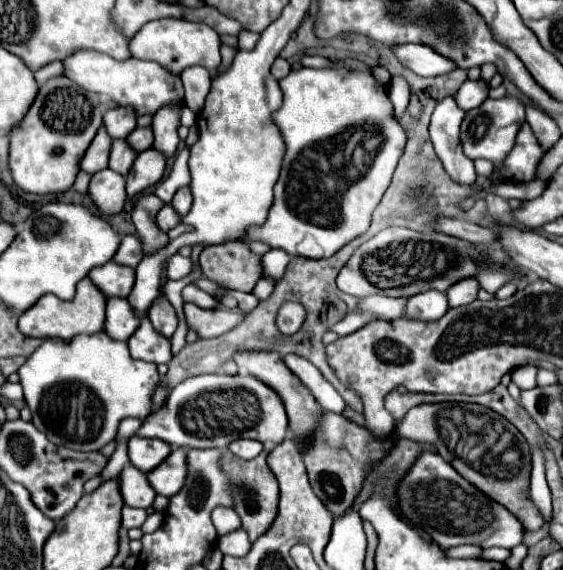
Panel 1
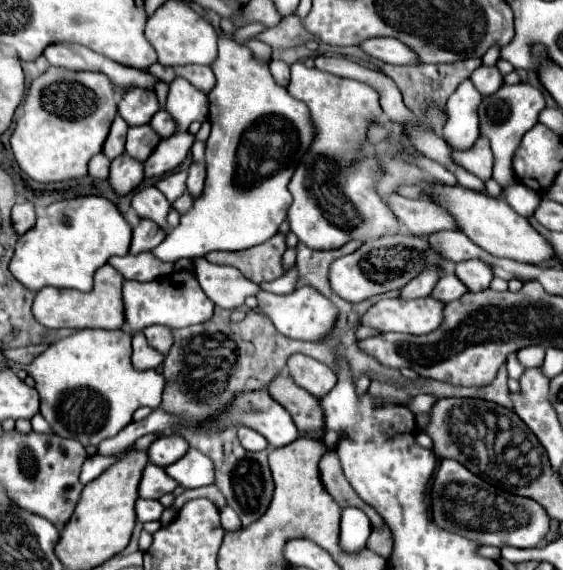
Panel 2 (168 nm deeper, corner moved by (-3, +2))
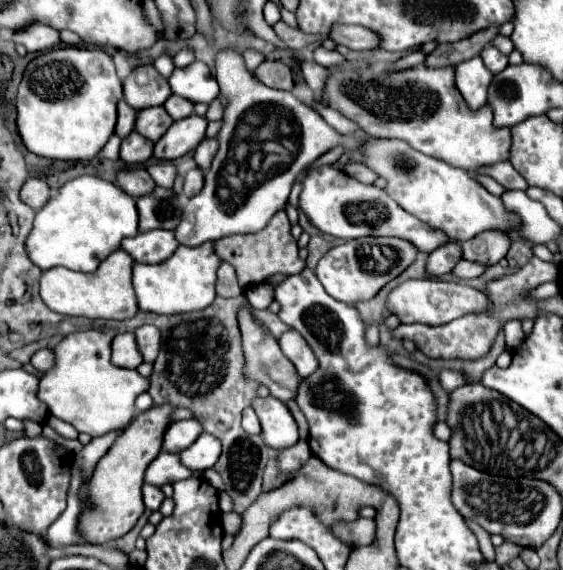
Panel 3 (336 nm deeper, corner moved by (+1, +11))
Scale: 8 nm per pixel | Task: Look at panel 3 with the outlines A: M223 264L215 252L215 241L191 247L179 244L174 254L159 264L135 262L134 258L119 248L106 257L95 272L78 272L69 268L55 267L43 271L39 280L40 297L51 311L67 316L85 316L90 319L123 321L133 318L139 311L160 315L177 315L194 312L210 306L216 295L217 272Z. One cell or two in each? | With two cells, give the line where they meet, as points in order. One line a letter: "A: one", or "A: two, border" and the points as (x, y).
A: two, border (135, 262), (132, 266), (131, 284), (140, 310)

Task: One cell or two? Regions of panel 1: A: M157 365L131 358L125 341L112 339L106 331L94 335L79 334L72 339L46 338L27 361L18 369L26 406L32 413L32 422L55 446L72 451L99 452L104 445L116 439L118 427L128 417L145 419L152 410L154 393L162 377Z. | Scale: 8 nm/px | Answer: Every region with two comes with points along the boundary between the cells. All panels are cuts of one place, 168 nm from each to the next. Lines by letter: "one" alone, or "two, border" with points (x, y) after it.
A: one

